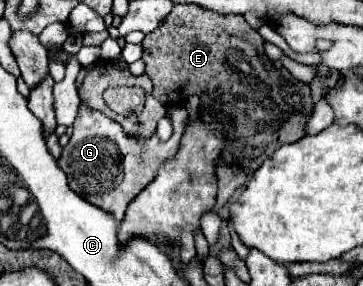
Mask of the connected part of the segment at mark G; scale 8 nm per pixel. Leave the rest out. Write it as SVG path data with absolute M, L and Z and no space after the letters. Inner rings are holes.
M81 102L77 110L77 118L73 122L73 134L69 142L63 146L57 164L67 174L69 188L73 192L77 192L87 202L101 206L101 210L111 212L115 216L115 222L119 224L123 220L129 202L155 178L159 164L163 160L169 160L179 148L179 140L187 116L189 114L183 106L169 106L167 118L173 124L173 134L167 142L161 142L157 134L153 134L151 138L131 138L129 134L123 132L123 128L115 120L107 118L99 110L91 110ZM121 170L123 170L123 178L121 178Z

